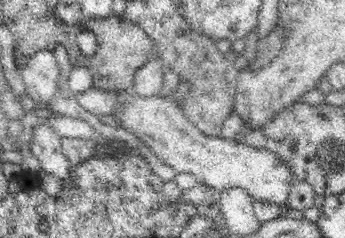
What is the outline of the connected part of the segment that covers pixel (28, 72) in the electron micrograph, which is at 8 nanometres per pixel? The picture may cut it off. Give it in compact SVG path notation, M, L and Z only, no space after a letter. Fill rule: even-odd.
M38 50L18 71L26 85L26 95L30 101L45 106L56 95L60 69L52 50Z

